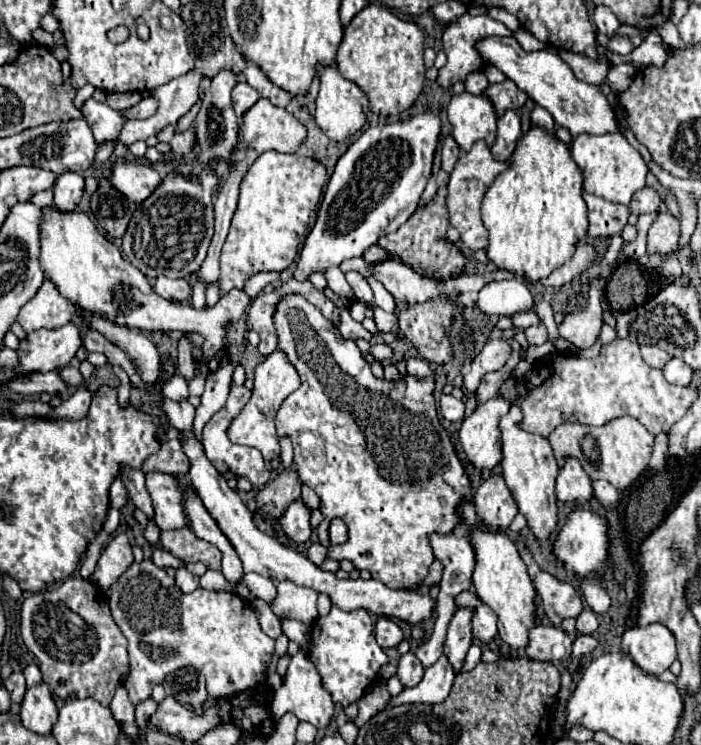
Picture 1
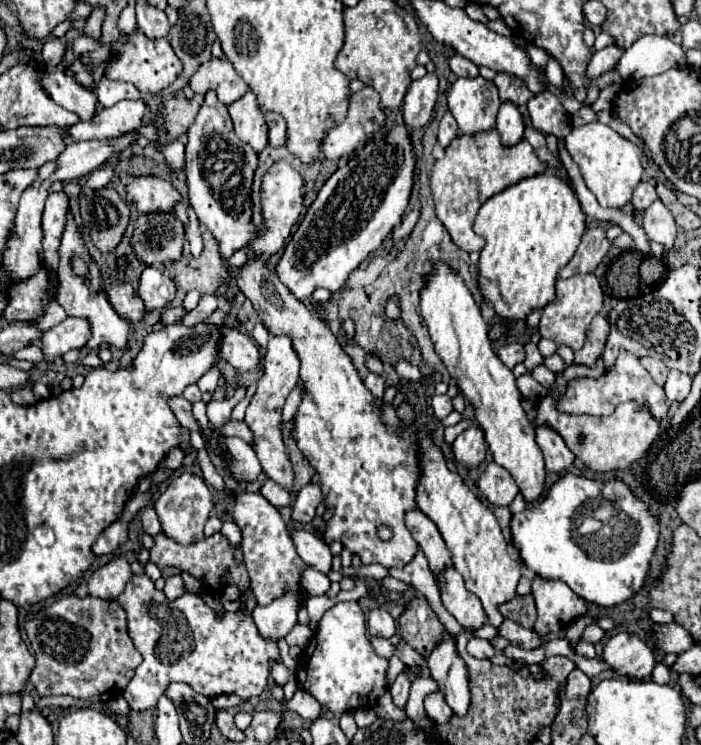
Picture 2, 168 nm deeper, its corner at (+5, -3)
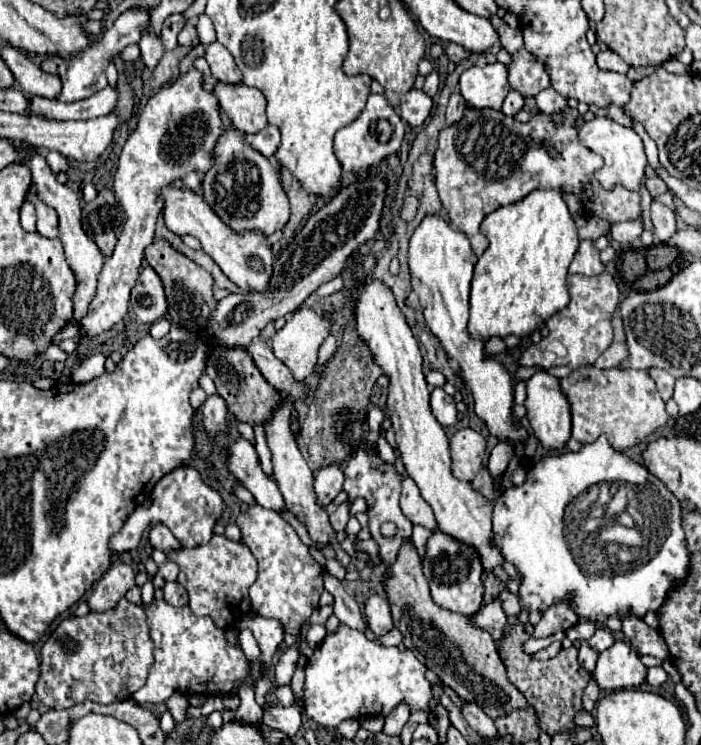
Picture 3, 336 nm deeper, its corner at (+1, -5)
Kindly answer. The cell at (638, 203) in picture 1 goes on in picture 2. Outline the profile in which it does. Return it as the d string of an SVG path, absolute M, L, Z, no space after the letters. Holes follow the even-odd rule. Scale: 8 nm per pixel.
M643 180L637 188L635 188L635 194L631 198L633 206L635 208L649 208L651 202L655 202L659 196L657 196L657 190L655 186L649 182L649 180Z

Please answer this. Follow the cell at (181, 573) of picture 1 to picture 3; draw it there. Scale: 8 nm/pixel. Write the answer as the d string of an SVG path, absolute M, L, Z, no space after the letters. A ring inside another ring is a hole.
M167 582L163 586L163 592L165 592L165 600L173 606L187 606L189 604L189 594L179 582Z

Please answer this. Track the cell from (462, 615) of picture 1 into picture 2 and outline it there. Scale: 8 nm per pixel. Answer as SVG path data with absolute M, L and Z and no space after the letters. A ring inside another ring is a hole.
M445 634L441 644L427 658L431 676L445 694L447 704L457 716L465 716L469 710L469 676L463 658L455 650L455 640Z

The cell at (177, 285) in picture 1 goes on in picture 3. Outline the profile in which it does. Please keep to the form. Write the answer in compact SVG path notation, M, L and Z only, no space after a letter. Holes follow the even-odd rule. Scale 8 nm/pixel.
M151 266L141 270L139 282L131 292L131 308L145 324L153 324L167 312L167 298L161 278Z

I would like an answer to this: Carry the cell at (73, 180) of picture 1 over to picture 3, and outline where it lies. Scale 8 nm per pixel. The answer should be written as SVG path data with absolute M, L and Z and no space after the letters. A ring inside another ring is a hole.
M37 200L35 208L37 208L37 232L45 238L57 238L59 236L57 212L43 200Z

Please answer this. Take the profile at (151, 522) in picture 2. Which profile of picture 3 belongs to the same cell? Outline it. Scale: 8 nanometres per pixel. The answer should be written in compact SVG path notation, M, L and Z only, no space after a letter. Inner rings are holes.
M155 524L151 528L151 534L149 534L149 542L153 544L153 548L161 550L161 552L169 552L173 548L179 548L179 542L175 540L175 536L171 534L171 530L163 524Z

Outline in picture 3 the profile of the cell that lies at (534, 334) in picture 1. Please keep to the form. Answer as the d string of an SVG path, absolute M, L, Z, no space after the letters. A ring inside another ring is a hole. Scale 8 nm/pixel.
M535 372L527 380L525 408L527 408L527 418L531 422L531 428L539 438L539 442L551 452L565 450L571 438L571 414L569 414L569 402L565 394L559 390L559 380L553 376L547 376L547 372Z

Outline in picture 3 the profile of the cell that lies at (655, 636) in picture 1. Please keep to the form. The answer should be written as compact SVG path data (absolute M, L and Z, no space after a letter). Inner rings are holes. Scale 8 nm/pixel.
M621 640L599 654L597 668L593 672L601 690L637 688L645 682L645 676L647 666L641 662L639 652Z

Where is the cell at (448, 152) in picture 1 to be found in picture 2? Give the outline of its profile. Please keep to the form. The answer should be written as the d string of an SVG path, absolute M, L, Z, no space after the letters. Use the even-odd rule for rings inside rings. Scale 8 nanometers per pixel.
M445 112L445 116L441 118L441 122L439 122L439 144L443 146L443 148L447 148L449 146L449 142L457 136L457 122L455 122L455 118L453 118L453 114L449 114L449 112Z

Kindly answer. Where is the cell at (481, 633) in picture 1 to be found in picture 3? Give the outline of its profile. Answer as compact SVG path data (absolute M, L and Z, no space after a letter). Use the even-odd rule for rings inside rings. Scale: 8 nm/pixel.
M441 530L433 532L431 538L427 540L427 554L423 558L423 574L429 580L431 586L431 596L433 600L457 614L473 616L483 602L483 584L481 584L481 562L477 552L465 544L457 544L451 536L445 536Z

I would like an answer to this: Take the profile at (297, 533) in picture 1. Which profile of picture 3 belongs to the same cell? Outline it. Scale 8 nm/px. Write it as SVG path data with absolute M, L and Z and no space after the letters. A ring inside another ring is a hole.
M339 464L321 468L321 472L315 474L315 498L321 508L327 508L341 490L343 490L343 472Z

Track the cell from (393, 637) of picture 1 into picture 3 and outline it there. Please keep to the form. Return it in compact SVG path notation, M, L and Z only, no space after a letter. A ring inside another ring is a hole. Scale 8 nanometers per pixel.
M371 596L365 602L365 614L367 614L367 624L375 636L383 636L393 628L393 618L391 618L391 608L385 598L381 596Z

